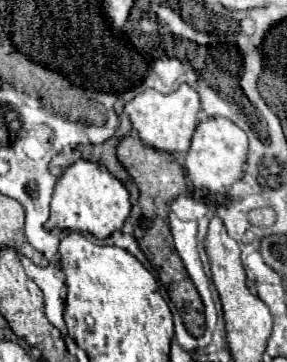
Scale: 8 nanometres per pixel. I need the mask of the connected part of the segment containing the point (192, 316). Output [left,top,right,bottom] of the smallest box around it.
[118,136,204,338]

